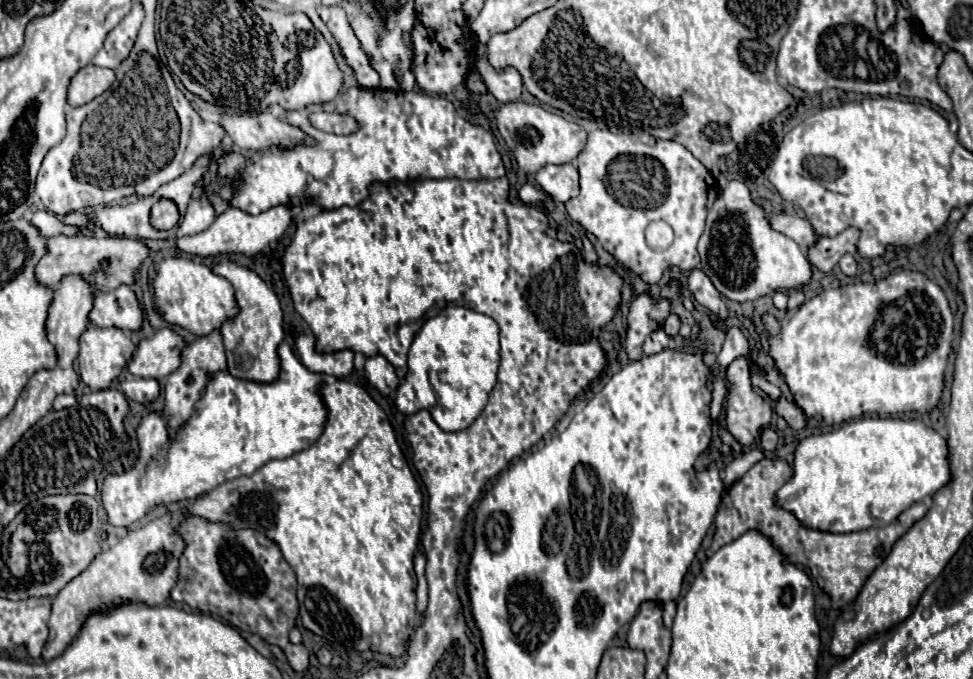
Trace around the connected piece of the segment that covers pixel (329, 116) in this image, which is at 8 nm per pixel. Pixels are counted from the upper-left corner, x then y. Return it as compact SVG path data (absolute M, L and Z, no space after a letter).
M312 113L310 115L310 121L316 129L322 129L322 131L328 131L328 133L336 133L336 135L342 135L342 133L352 133L356 131L356 121L348 115L338 115L338 113Z

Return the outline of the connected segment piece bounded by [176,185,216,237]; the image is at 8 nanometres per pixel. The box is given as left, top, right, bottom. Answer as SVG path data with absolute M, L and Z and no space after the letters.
M202 185L194 189L187 211L177 226L176 235L186 237L186 235L196 235L204 229L208 229L216 219L214 207L210 199L202 193Z

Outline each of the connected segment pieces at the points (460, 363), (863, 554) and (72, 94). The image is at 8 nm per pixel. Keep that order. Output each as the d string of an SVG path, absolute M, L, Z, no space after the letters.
M446 307L438 317L424 323L410 347L408 375L396 391L396 407L404 415L426 409L440 429L462 431L472 425L484 409L488 395L496 385L498 363L500 343L496 321L466 307Z
M764 459L756 463L744 477L740 477L730 489L728 497L732 501L732 507L720 507L716 515L716 533L712 539L712 551L718 551L720 547L736 541L740 535L744 535L750 529L758 529L760 533L768 535L772 543L796 565L808 567L816 583L830 595L832 607L842 609L848 603L856 599L860 593L864 581L870 577L870 573L884 561L884 557L890 553L892 545L926 513L928 507L924 503L914 503L904 513L900 513L900 519L890 523L884 529L868 529L868 531L856 531L856 533L824 533L816 529L808 529L802 525L790 511L784 511L776 505L776 493L778 489L792 477L790 463L782 459Z
M86 65L84 69L80 69L68 87L68 103L72 107L80 107L92 99L96 99L98 95L102 95L112 81L116 79L112 69L104 69L104 67L96 67L96 65Z

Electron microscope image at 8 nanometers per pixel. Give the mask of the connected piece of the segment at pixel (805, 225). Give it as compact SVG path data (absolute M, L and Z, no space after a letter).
M786 213L772 215L772 227L790 239L794 239L802 249L810 249L818 241L818 233L812 229L810 221L806 217L792 217Z

